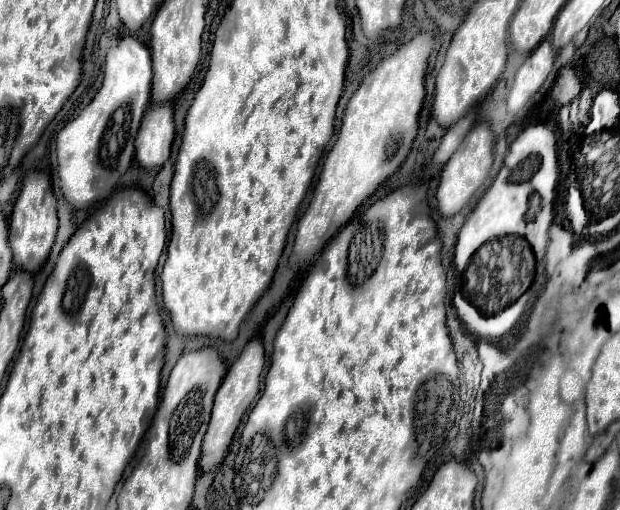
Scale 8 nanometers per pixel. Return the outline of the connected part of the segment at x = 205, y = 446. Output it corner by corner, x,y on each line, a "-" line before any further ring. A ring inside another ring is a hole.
250,340
248,346
242,350
242,354
236,358
236,362
230,366
220,390
214,396
214,408
212,418
208,424
208,432
202,442
202,456
200,456
200,468
202,472
212,472
220,466
220,462
226,458
226,452
230,448
230,442
234,438
234,432
246,412
246,408
254,402
254,398
260,392
260,374
264,370
264,346
260,340

